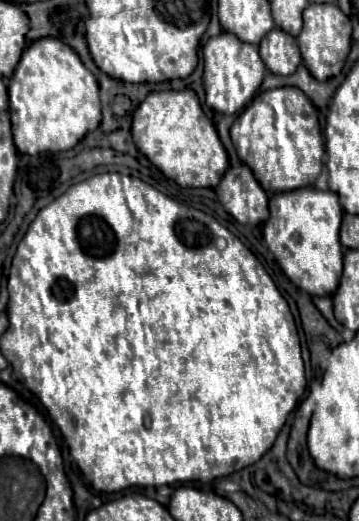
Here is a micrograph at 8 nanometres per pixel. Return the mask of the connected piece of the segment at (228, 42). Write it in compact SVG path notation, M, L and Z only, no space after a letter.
M219 33L217 37L205 43L203 61L205 61L203 83L207 93L207 105L223 115L235 115L243 111L247 103L255 97L265 77L265 65L259 57L259 47L239 41L233 33Z

